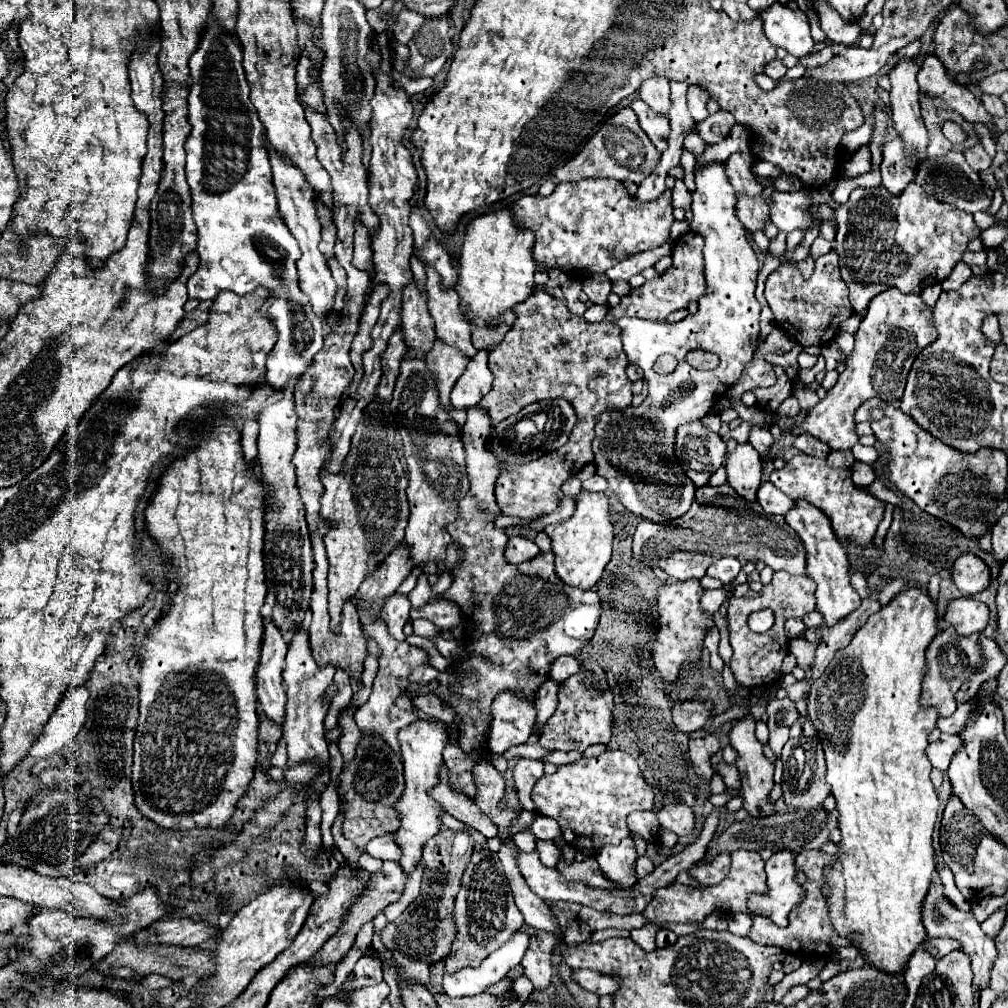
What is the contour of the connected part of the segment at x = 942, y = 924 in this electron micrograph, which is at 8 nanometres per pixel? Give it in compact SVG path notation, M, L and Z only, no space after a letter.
M931 886L925 902L923 902L923 924L925 930L929 934L929 938L937 938L937 936L949 936L955 938L963 944L963 950L967 950L969 958L971 958L971 968L973 968L973 986L975 990L981 990L987 986L989 982L989 970L995 962L995 944L991 938L987 938L979 926L979 922L975 920L975 916L971 912L961 912L957 908L953 908L939 892L935 886Z

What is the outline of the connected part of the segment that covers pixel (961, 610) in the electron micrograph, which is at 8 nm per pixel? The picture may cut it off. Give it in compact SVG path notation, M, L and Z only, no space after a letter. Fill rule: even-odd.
M955 598L947 604L943 618L957 630L957 634L969 636L985 630L989 622L989 608L973 598Z

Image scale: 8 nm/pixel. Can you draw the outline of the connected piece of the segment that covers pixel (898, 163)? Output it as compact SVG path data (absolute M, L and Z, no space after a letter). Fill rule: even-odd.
M897 138L887 142L883 148L883 164L881 164L881 186L889 194L901 194L903 188L915 178L915 170L907 166L907 158L903 158L903 142Z

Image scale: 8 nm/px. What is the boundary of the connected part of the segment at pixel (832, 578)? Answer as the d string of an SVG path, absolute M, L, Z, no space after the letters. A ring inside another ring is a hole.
M795 502L795 508L791 508L785 516L787 524L801 536L805 550L807 550L807 576L811 576L817 584L817 612L823 616L823 624L819 628L827 628L837 624L839 620L843 620L845 616L849 616L853 610L859 608L861 598L857 596L857 592L851 588L849 584L849 562L847 562L847 554L841 548L841 544L837 542L833 530L831 530L831 522L829 518L819 512L815 506L811 506L809 502Z

